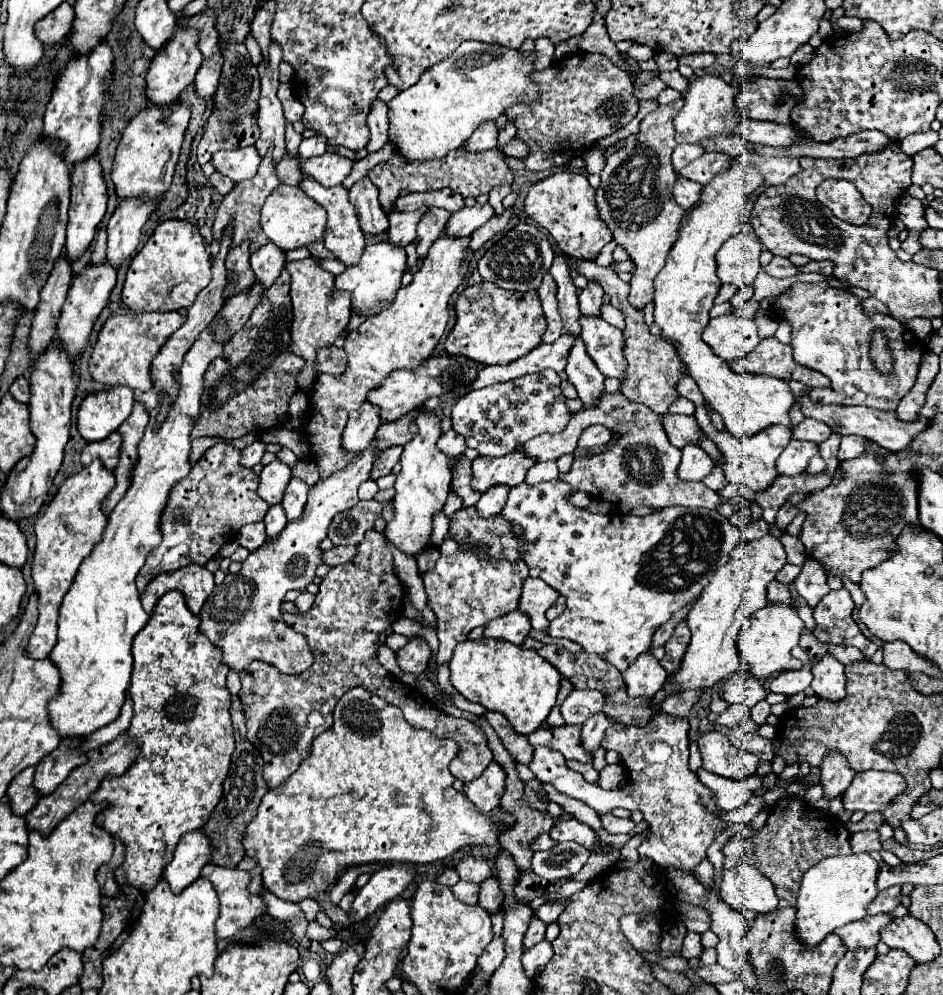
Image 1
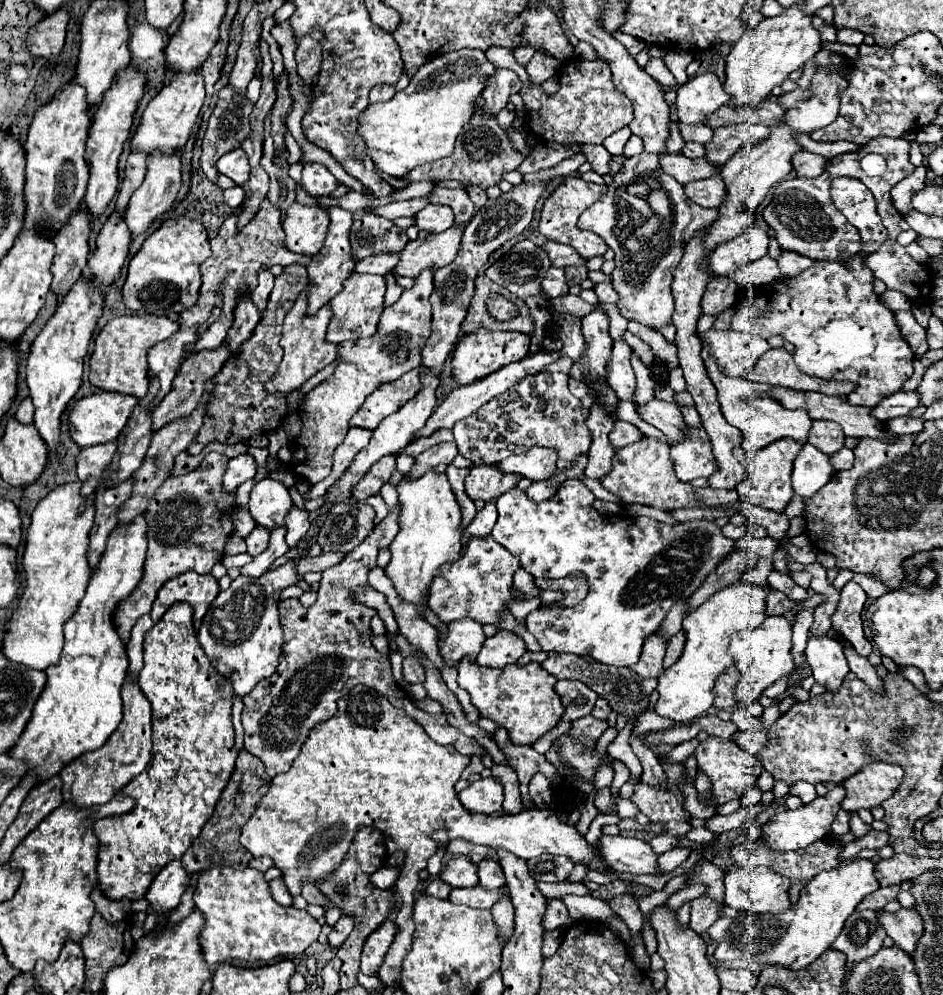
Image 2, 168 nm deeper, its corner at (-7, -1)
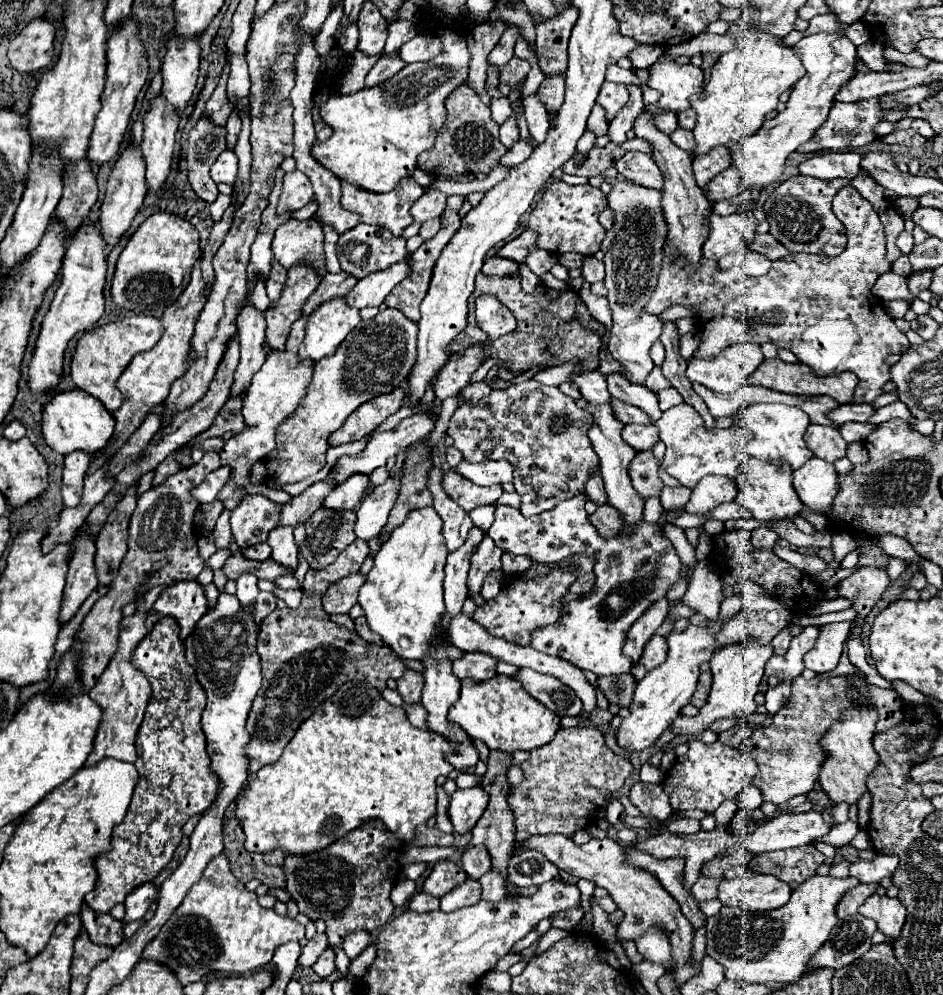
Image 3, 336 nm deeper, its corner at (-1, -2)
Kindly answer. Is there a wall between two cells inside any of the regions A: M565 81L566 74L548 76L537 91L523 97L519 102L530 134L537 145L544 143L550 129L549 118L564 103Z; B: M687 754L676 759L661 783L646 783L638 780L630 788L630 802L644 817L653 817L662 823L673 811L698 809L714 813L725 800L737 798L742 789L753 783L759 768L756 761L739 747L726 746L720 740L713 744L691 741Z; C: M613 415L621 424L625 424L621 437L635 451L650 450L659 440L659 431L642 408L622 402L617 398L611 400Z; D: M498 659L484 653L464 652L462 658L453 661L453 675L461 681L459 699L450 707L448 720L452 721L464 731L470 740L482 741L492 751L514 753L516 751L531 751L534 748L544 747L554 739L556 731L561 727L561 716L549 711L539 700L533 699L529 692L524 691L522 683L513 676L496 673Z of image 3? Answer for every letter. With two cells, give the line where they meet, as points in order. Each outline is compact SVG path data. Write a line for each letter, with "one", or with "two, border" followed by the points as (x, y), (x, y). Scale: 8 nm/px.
A: two, border (537, 91), (537, 96), (550, 115)
B: two, border (661, 782), (661, 786), (667, 794), (668, 801), (673, 810)
C: two, border (653, 423), (627, 423), (625, 425)
D: two, border (497, 675), (480, 682), (473, 681), (470, 678), (464, 678), (461, 681)

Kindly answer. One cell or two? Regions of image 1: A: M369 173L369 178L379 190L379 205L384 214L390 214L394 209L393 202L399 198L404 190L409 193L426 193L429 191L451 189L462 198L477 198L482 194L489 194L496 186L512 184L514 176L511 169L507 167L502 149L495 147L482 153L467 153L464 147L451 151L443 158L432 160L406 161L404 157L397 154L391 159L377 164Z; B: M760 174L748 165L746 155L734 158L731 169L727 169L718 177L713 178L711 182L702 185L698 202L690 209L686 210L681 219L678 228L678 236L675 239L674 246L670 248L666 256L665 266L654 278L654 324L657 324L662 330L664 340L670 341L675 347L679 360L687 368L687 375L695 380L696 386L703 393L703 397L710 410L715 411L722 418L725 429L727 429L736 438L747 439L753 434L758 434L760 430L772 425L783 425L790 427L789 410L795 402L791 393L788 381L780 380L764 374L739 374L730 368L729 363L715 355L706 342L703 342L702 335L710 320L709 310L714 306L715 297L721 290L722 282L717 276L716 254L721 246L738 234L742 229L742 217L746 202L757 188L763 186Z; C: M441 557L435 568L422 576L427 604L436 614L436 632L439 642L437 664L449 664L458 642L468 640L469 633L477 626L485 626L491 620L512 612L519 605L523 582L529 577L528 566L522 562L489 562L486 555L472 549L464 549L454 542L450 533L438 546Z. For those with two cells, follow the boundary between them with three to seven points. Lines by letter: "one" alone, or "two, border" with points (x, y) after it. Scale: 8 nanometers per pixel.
A: one
B: one
C: one

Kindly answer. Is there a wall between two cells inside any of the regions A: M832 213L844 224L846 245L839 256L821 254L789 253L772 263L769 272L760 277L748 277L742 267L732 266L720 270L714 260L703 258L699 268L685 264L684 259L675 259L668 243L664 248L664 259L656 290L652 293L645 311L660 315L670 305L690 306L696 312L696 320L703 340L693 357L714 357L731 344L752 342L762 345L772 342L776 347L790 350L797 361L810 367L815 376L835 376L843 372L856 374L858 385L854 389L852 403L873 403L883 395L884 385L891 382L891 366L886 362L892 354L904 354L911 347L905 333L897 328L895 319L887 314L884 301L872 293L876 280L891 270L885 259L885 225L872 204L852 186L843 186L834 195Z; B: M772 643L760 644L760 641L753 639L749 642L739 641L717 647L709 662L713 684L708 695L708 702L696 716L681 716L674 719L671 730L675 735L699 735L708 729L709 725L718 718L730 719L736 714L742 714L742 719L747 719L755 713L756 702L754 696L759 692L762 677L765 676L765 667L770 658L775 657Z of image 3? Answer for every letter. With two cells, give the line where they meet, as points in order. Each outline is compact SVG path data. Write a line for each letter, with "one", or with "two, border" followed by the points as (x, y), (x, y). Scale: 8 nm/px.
A: one
B: one

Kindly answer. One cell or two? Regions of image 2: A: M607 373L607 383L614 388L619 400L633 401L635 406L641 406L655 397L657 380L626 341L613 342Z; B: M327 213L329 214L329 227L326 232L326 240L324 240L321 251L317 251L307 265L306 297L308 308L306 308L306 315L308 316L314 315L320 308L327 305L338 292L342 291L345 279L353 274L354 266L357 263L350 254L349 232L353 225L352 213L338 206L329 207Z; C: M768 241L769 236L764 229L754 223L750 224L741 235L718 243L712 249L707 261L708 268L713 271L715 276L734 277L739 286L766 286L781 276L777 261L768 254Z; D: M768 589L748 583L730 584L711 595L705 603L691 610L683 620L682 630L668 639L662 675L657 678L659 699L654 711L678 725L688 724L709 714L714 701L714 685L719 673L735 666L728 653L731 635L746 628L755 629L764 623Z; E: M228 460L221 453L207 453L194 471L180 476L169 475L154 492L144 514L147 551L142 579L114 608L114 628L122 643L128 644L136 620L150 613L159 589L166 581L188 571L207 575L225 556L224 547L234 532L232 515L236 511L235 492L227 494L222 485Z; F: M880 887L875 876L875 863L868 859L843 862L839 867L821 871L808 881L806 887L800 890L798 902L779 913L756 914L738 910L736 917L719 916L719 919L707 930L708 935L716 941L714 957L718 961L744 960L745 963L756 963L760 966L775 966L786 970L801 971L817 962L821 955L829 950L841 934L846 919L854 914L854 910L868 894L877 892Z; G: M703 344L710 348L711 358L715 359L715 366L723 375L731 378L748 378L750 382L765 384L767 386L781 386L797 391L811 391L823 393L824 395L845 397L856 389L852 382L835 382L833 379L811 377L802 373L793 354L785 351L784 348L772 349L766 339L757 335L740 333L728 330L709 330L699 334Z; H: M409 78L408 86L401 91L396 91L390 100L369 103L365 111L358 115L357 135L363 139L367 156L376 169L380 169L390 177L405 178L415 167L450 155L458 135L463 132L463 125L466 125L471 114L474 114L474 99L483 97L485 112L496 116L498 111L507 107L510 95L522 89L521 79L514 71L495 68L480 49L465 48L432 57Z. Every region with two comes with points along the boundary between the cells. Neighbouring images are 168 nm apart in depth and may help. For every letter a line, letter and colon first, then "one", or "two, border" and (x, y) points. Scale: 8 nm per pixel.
A: two, border (633, 352), (629, 359), (636, 381), (633, 401)
B: one
C: two, border (767, 254), (744, 263), (734, 272), (734, 276)
D: two, border (681, 631), (685, 634), (681, 654), (665, 668)
E: one
F: one
G: two, border (770, 348), (757, 359), (746, 375), (747, 377)
H: two, border (495, 68), (486, 77), (481, 96)

